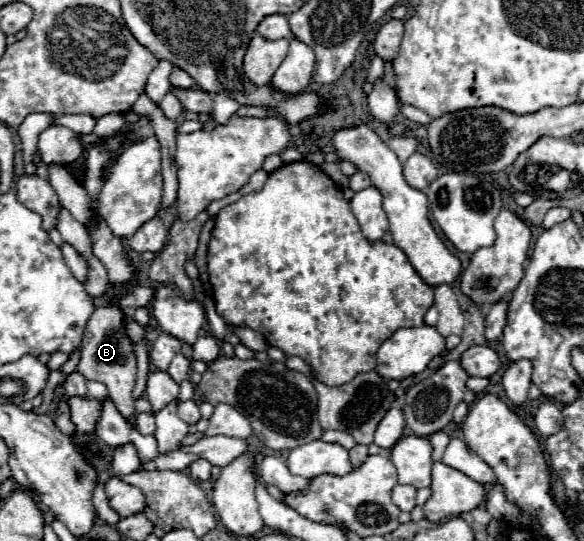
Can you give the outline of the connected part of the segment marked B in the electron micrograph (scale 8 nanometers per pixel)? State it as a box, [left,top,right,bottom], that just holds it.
[76,296,136,422]

